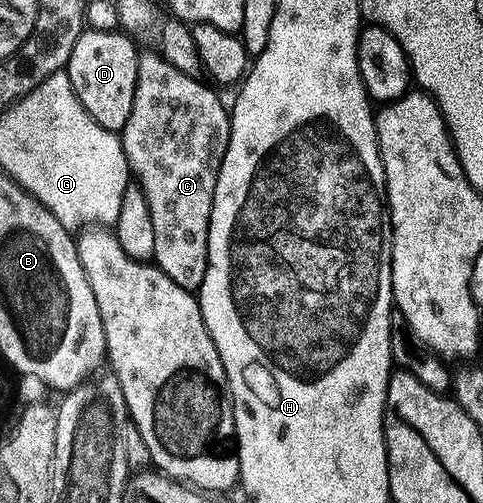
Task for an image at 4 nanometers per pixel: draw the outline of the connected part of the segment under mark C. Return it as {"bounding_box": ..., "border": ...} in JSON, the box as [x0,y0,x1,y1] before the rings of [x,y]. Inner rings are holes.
{"bounding_box":[120,18,232,294],"border":[[[162,18],[157,20],[156,24],[152,24],[154,32],[154,40],[156,44],[158,56],[156,54],[141,53],[138,69],[138,82],[136,83],[134,103],[131,106],[130,118],[120,133],[122,139],[123,150],[129,163],[129,168],[133,177],[137,180],[138,186],[144,194],[144,198],[149,208],[149,216],[151,218],[152,227],[154,229],[154,264],[161,272],[165,272],[180,288],[185,288],[193,294],[199,293],[202,282],[206,278],[206,270],[208,269],[208,231],[210,230],[210,222],[212,221],[212,211],[214,210],[214,194],[218,186],[218,178],[220,177],[220,164],[224,161],[224,155],[228,149],[228,143],[232,137],[232,114],[229,105],[224,105],[224,100],[215,92],[215,87],[207,88],[202,81],[196,80],[188,75],[199,71],[200,63],[197,54],[197,46],[195,43],[195,33],[193,29],[185,21],[177,21],[177,26],[168,24]],[[168,44],[184,44],[184,48],[168,48]]]}

